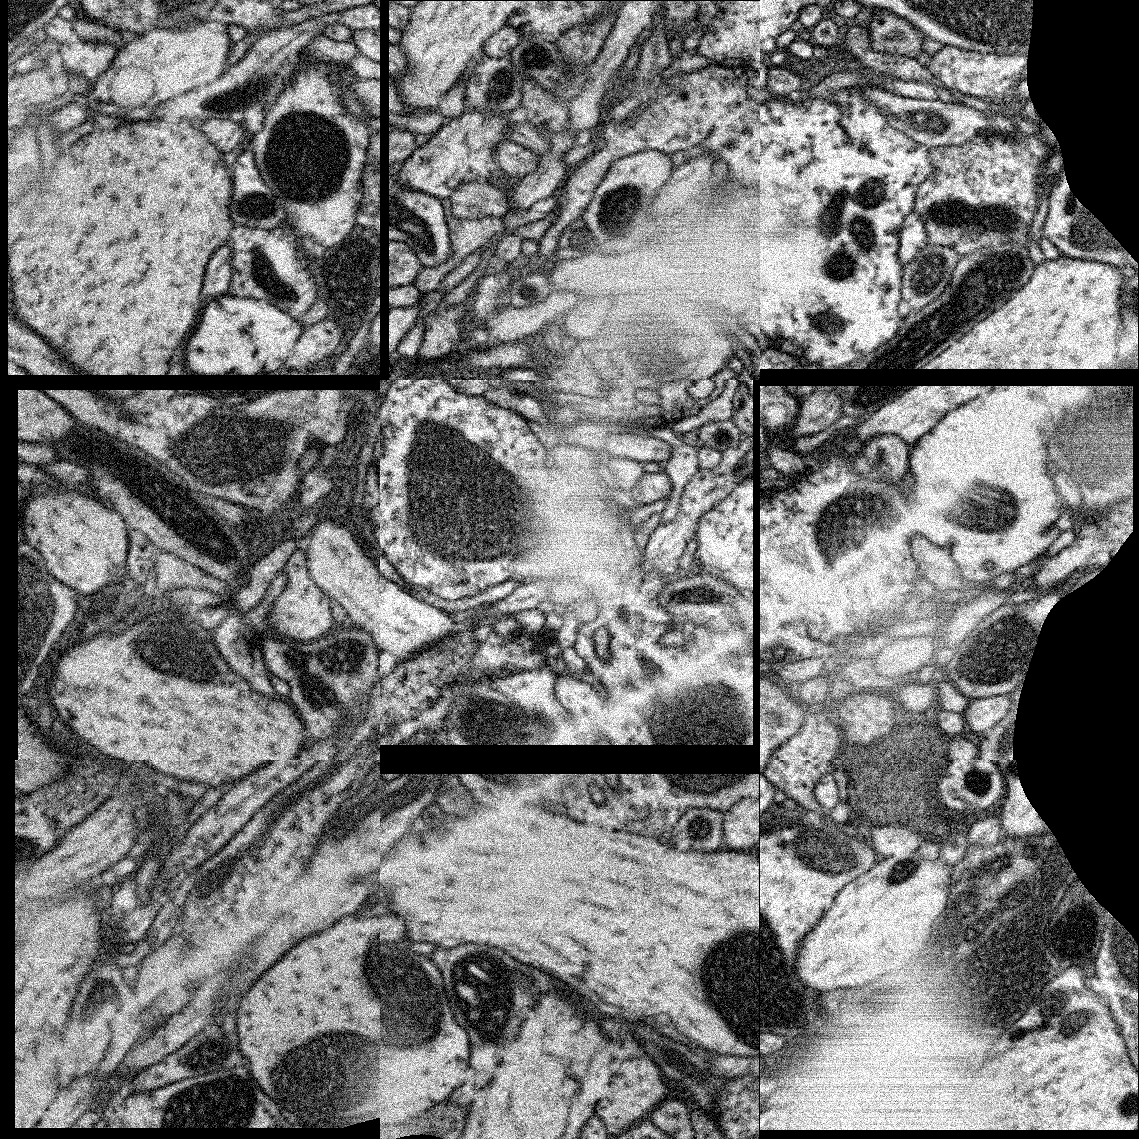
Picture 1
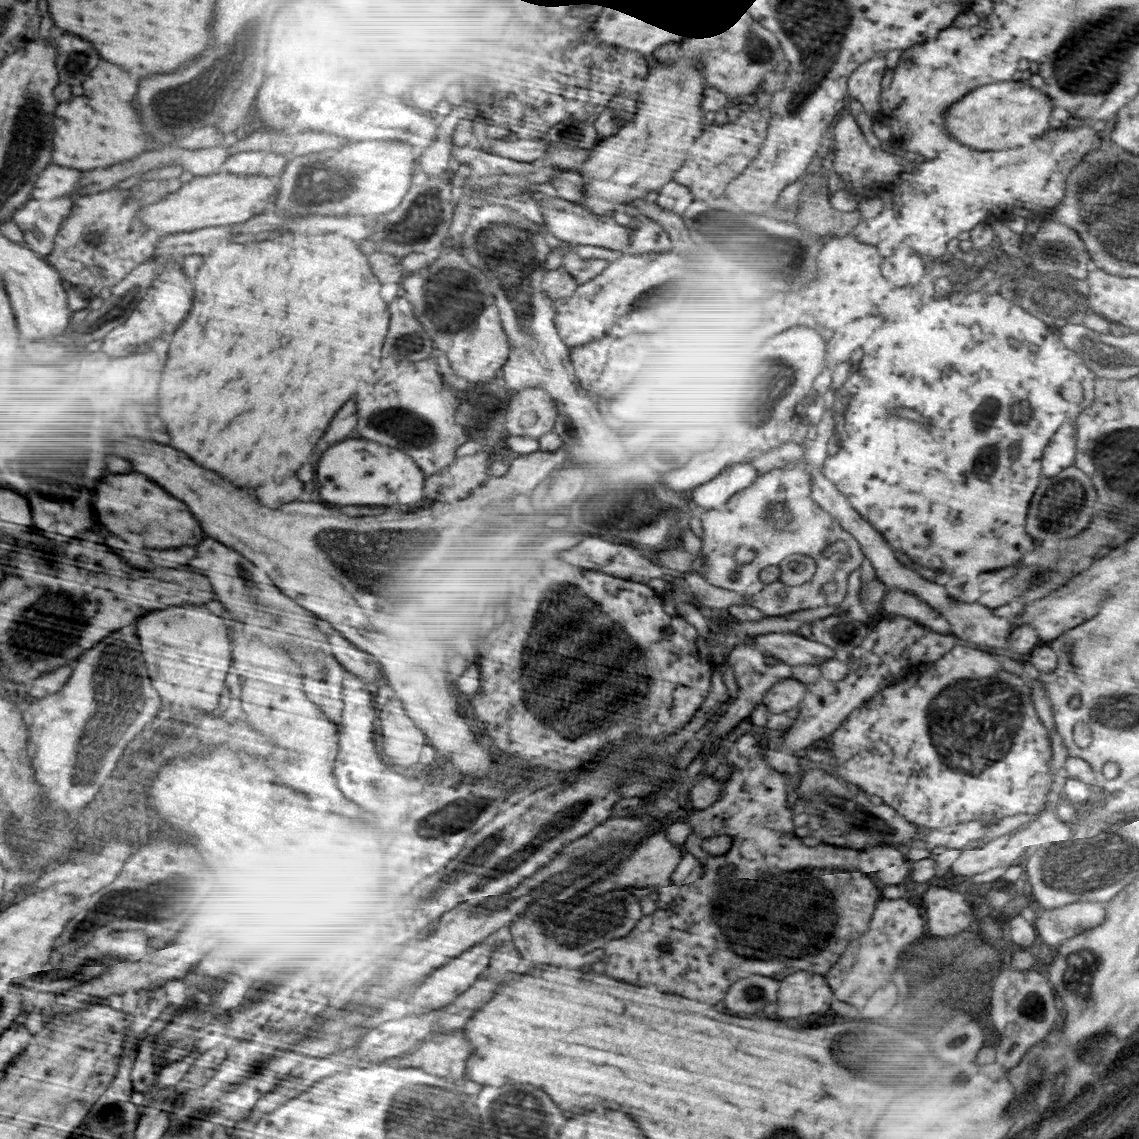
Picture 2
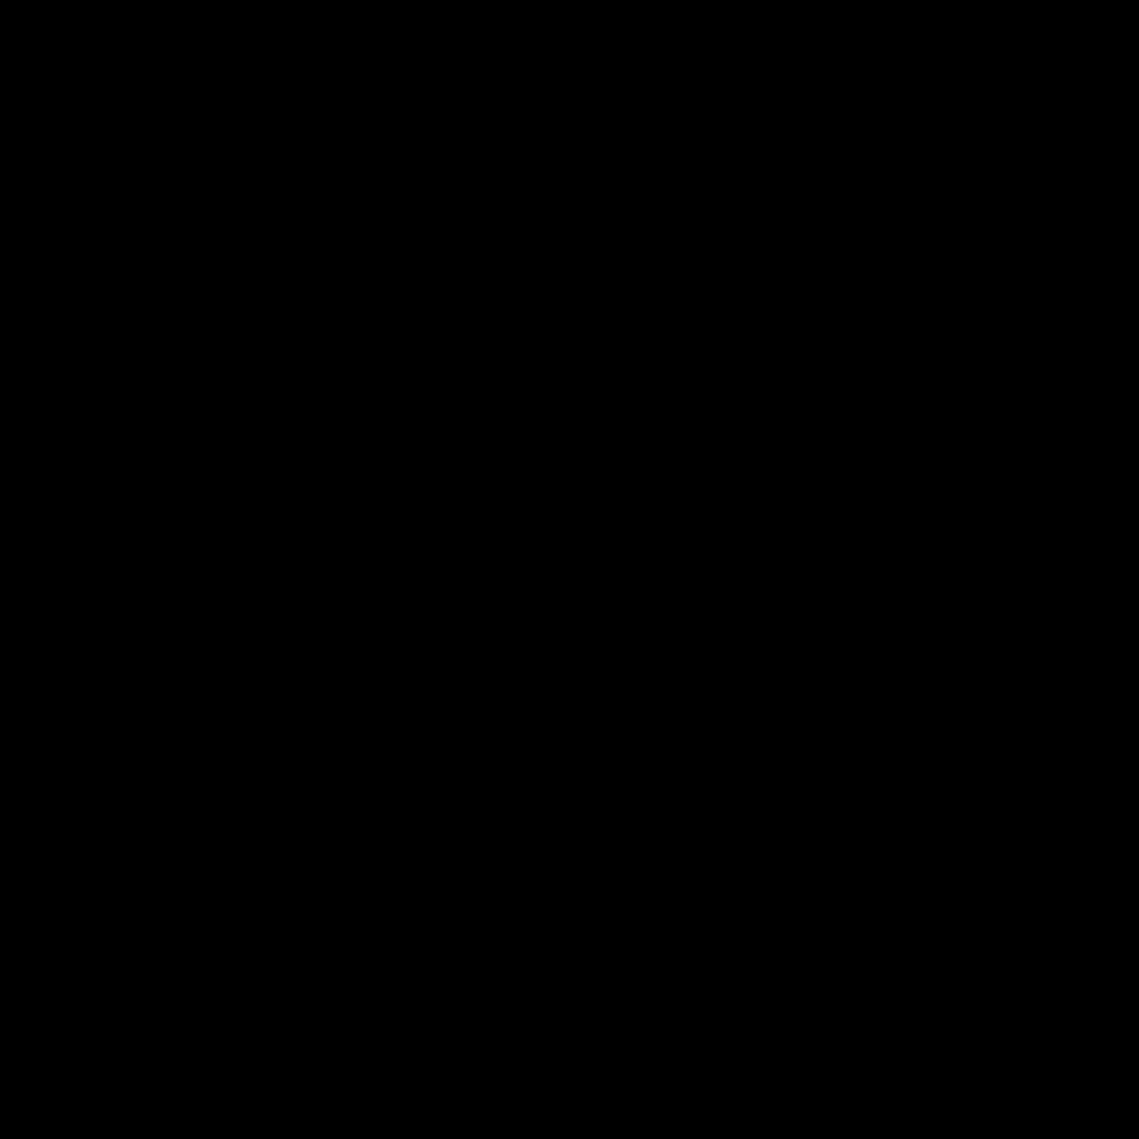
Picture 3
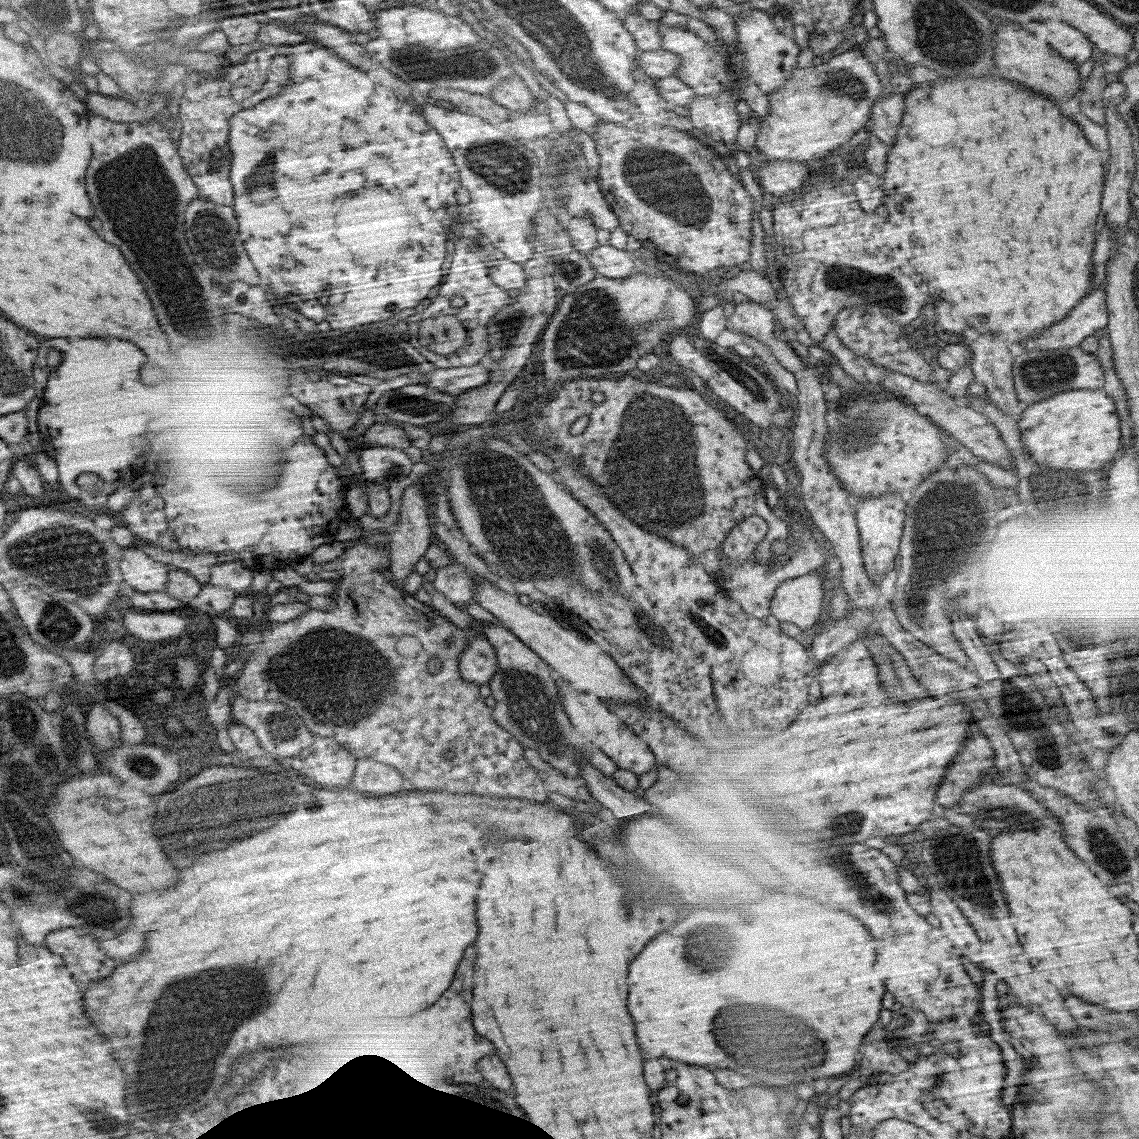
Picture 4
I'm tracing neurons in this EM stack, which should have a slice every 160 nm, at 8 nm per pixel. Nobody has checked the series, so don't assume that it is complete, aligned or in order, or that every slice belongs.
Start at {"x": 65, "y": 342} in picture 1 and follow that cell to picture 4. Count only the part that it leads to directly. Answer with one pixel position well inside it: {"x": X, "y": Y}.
{"x": 995, "y": 194}

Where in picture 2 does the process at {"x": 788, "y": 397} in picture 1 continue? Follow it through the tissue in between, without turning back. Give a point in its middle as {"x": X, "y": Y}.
{"x": 900, "y": 603}

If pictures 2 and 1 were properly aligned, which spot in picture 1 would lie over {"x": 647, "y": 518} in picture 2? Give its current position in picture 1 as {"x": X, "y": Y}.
{"x": 529, "y": 350}

